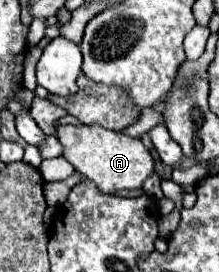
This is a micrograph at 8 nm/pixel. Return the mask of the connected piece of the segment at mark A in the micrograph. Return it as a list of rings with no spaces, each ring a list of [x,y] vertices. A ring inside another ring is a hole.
[[[58,125],[58,141],[64,147],[64,157],[86,179],[94,181],[102,193],[122,189],[142,189],[142,183],[154,169],[150,151],[140,139],[128,137],[120,131],[108,131],[98,125]]]

